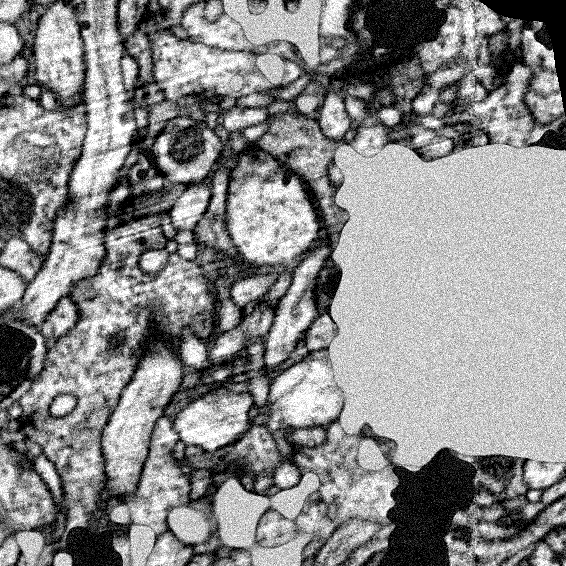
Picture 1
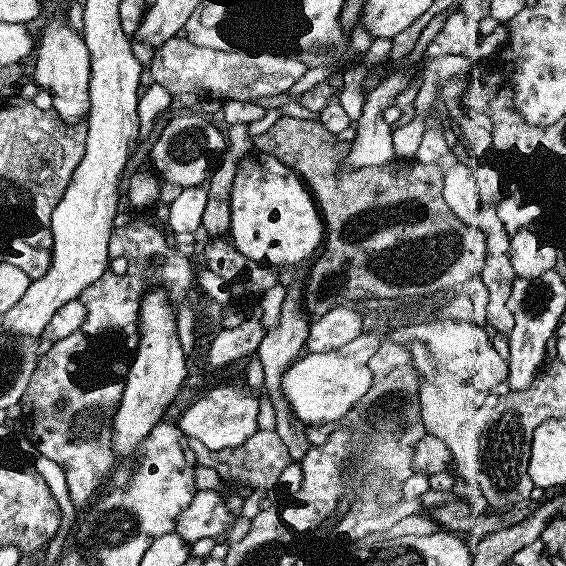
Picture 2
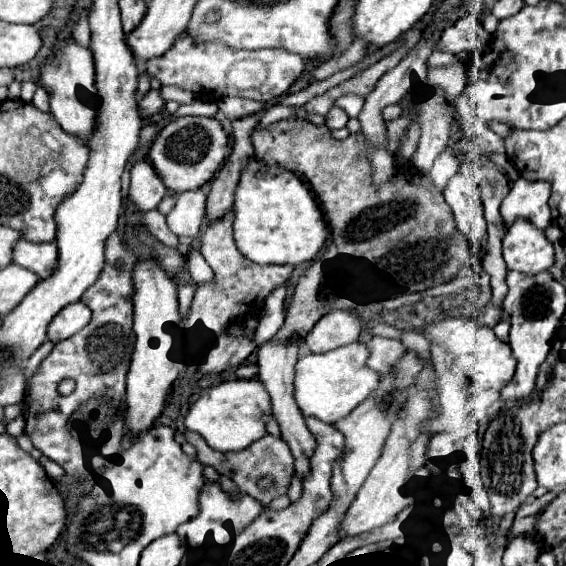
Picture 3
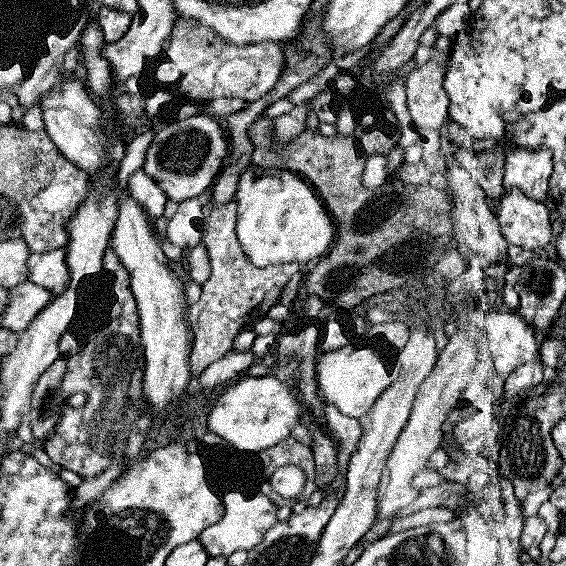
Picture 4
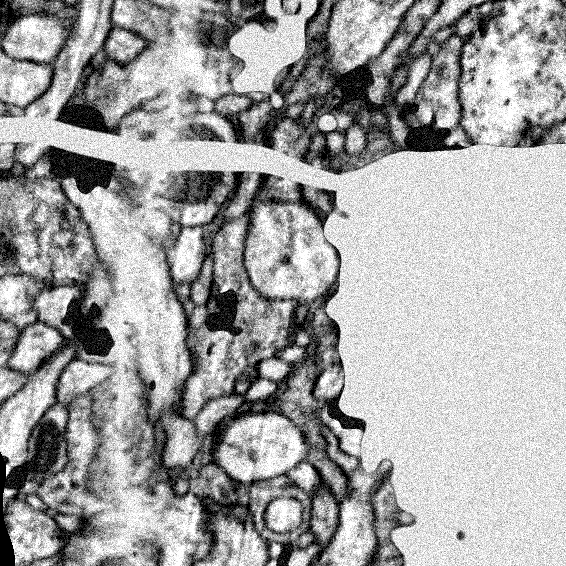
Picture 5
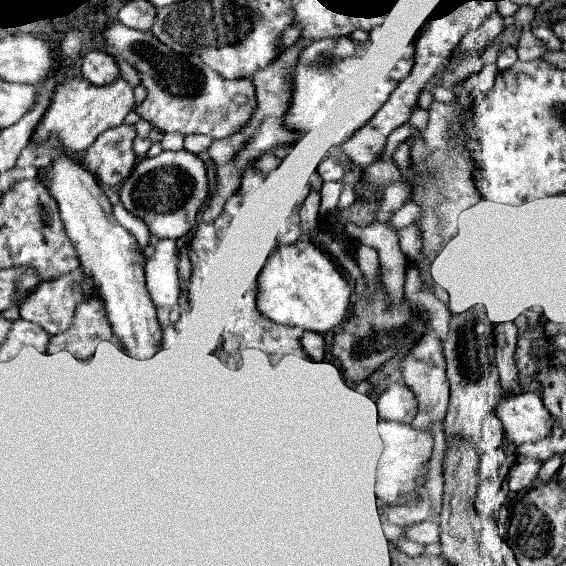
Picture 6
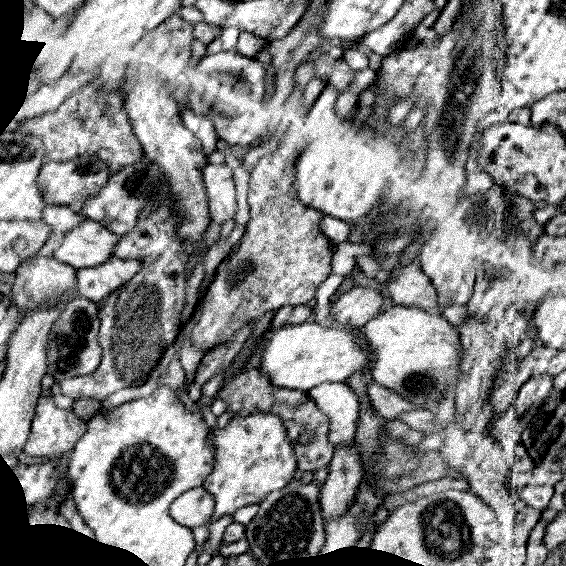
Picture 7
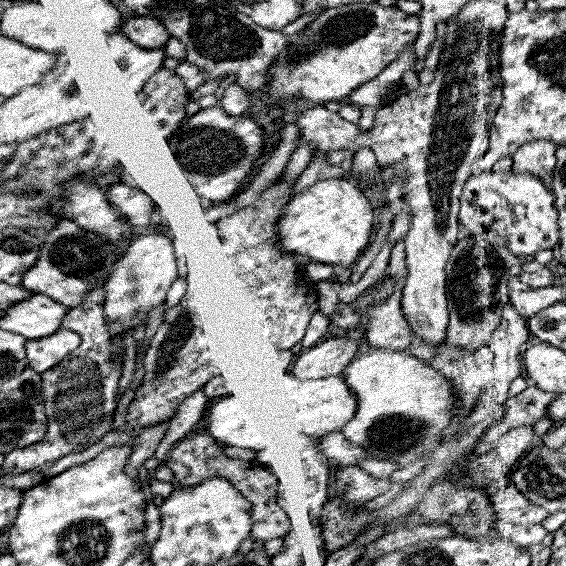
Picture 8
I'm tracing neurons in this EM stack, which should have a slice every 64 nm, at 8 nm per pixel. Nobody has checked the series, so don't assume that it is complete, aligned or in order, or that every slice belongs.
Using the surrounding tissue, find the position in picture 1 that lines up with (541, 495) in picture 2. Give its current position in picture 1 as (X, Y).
(541, 495)

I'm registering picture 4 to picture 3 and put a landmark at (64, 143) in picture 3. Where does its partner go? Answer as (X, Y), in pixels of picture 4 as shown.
(59, 159)

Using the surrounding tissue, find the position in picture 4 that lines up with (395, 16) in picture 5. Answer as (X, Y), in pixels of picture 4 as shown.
(381, 11)

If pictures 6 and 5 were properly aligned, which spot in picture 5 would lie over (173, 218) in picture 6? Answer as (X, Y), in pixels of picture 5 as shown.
(202, 207)

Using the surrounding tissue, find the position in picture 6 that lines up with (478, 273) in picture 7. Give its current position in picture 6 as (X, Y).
(451, 377)

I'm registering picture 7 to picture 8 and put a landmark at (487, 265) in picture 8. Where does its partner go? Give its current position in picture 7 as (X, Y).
(502, 210)

